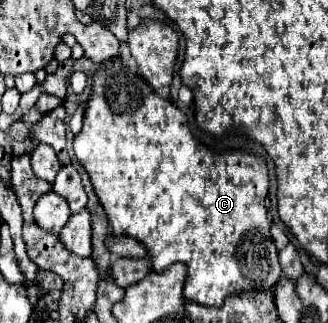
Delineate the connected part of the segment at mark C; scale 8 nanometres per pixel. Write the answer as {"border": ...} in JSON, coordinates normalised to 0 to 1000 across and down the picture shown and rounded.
{"border":[[[363,176],[320,189],[320,207],[302,214],[284,238],[284,288],[277,288],[277,307],[271,307],[265,337],[259,337],[253,399],[241,418],[229,418],[223,467],[229,467],[235,498],[271,536],[284,591],[326,659],[345,728],[387,728],[387,734],[405,734],[412,746],[424,746],[430,759],[442,759],[442,771],[454,783],[460,833],[473,845],[497,845],[503,827],[515,827],[521,814],[540,814],[540,808],[570,820],[570,864],[564,864],[564,895],[558,895],[564,932],[595,932],[595,938],[625,944],[625,950],[674,950],[698,913],[741,907],[753,895],[753,882],[771,882],[777,901],[820,901],[845,882],[845,870],[857,858],[857,820],[845,808],[845,771],[838,771],[838,752],[832,752],[826,721],[820,721],[826,697],[820,697],[814,647],[808,647],[808,610],[820,591],[820,548],[814,548],[808,498],[790,492],[784,480],[753,480],[753,474],[729,474],[729,467],[649,474],[631,455],[619,455],[607,437],[588,430],[558,344],[540,337],[515,307],[485,300],[418,226],[387,214]]]}

